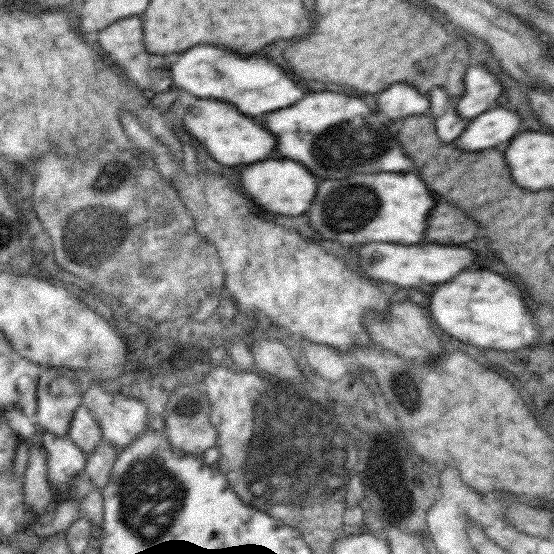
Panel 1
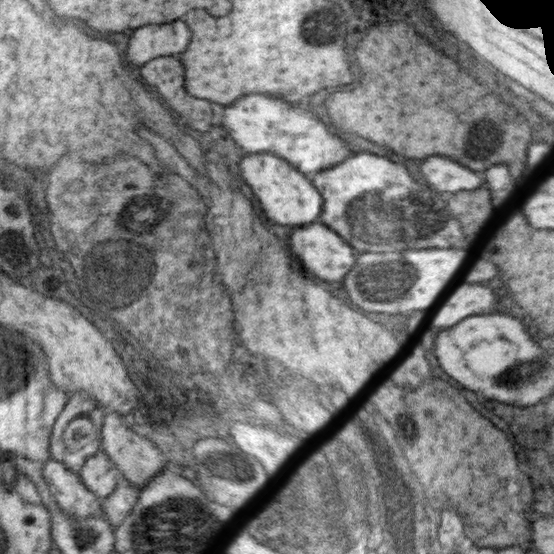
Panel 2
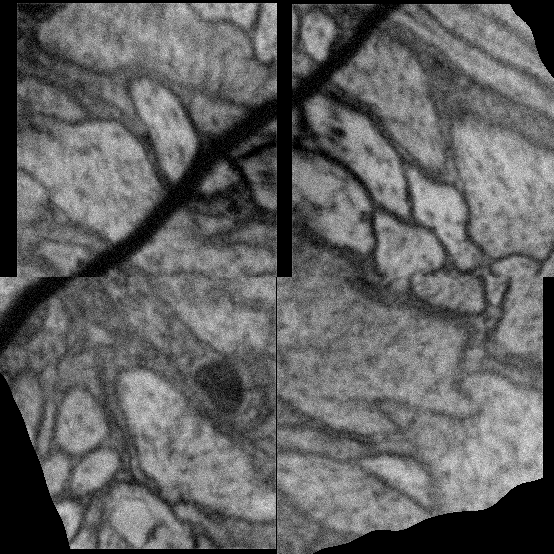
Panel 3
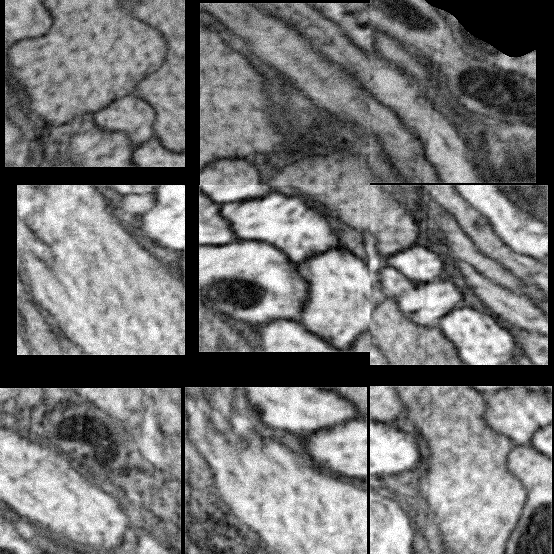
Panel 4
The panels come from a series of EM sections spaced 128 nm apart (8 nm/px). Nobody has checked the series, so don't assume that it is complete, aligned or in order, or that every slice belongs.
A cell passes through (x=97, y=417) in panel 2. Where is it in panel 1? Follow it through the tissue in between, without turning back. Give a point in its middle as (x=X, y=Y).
(x=56, y=423)

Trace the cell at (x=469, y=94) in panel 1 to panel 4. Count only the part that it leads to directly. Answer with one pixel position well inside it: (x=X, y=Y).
(x=421, y=265)

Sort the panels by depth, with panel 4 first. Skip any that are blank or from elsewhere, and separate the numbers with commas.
4, 3, 1, 2

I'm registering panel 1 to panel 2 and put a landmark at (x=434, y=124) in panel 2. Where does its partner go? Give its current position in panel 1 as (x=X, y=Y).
(x=400, y=53)

